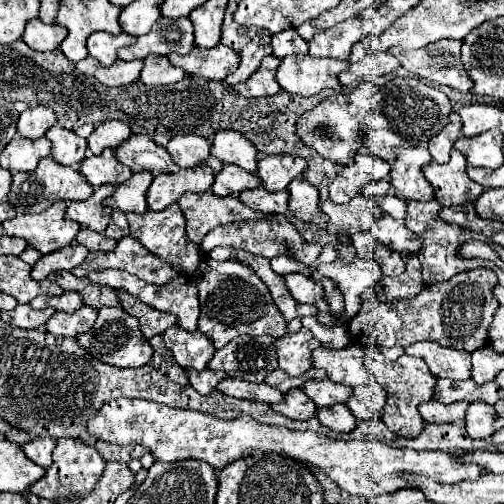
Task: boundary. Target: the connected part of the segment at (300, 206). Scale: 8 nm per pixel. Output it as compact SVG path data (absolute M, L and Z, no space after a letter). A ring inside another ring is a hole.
M295 177L293 183L287 187L291 193L289 209L291 213L301 219L319 225L321 229L327 227L327 215L319 209L319 191L311 185L305 177Z

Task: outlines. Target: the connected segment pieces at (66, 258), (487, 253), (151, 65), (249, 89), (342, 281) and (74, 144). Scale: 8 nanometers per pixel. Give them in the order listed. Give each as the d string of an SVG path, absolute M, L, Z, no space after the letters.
M69 245L69 247L63 247L55 253L49 253L49 255L43 255L35 265L33 265L33 271L31 271L31 277L35 281L43 281L47 279L47 275L55 273L55 271L71 271L73 267L81 265L83 259L89 255L87 247L83 245Z
M481 241L465 243L463 247L459 247L459 255L463 255L463 257L483 257L483 259L493 261L497 265L497 255L493 253L493 249L487 243L481 243Z
M163 55L145 57L145 65L141 69L141 81L145 85L169 85L175 81L181 81L183 77L185 77L185 71L179 67L173 67L167 57Z
M267 55L261 61L259 71L255 71L255 75L251 75L247 81L237 83L235 91L245 95L245 97L263 97L263 95L275 95L281 91L279 83L275 81L275 73L277 67L281 65L281 59L275 55Z
M355 259L351 265L343 265L339 261L333 261L329 265L319 267L319 271L339 285L343 297L345 297L345 315L351 319L357 315L361 307L363 293L383 275L381 267L373 259Z
M55 125L47 131L47 139L53 143L51 157L55 161L59 161L61 165L79 167L81 159L85 157L85 149L87 149L87 143L83 137L77 137L73 131Z

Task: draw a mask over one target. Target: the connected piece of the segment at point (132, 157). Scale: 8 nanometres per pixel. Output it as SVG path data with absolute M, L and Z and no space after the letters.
M131 135L115 149L115 157L131 171L151 171L153 175L161 175L179 169L167 149L157 145L149 135Z

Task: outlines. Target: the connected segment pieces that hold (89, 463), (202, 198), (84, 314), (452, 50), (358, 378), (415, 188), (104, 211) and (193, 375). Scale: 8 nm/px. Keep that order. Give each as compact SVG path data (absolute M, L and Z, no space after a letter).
M57 439L51 469L47 469L45 477L33 483L29 491L47 499L57 497L75 499L75 495L87 495L87 491L91 491L91 487L95 487L95 483L99 481L101 473L103 473L103 457L97 453L95 447L83 443L81 439Z
M211 191L183 193L177 203L187 219L187 237L199 247L202 256L206 253L201 249L201 241L217 225L255 221L261 217L261 211L249 209L237 197L217 197Z
M83 305L79 311L71 313L71 315L67 315L67 313L63 313L63 311L55 313L55 315L45 323L45 327L47 327L47 331L53 333L53 335L77 337L77 335L81 335L81 333L91 331L95 319L97 319L97 311L91 309L91 307L87 307L87 305Z
M445 39L445 41L435 41L435 43L431 43L431 45L425 45L425 47L421 47L421 49L403 49L403 47L399 47L399 45L395 45L395 47L391 47L391 49L387 49L387 52L379 52L376 53L391 53L395 56L411 73L411 75L415 75L415 77L419 77L419 79L427 79L427 81L431 81L431 83L437 83L437 85L447 85L447 87L451 87L451 89L455 89L455 91L461 91L461 93L469 93L469 89L473 87L473 81L471 81L471 77L467 75L467 71L465 71L465 67L463 67L463 63L459 61L461 59L461 41L453 41L453 39Z
M349 345L345 349L315 349L313 367L325 369L331 381L349 387L373 381L373 375L363 365L363 347L359 345Z
M397 147L397 161L391 167L391 183L405 201L433 199L429 183L423 179L421 167L431 161L427 147Z
M101 185L91 199L75 201L67 207L67 219L77 221L81 227L103 233L111 221L111 207L103 205L103 199L115 191L115 185Z
M187 369L187 375L189 375L189 385L195 391L199 391L201 395L211 393L217 387L217 383L227 377L227 373L223 373L223 371L211 371L211 369L203 369L203 371L191 371L191 369Z

